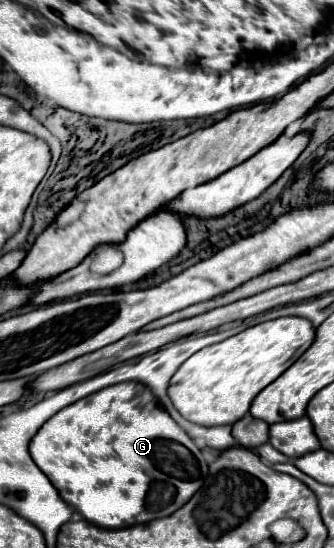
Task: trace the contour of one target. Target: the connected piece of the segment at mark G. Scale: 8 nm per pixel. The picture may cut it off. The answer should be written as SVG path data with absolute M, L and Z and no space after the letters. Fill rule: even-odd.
M117 383L93 393L55 413L31 439L29 453L37 467L49 477L65 503L73 505L87 521L121 529L167 517L181 509L203 485L207 463L191 437L169 417L155 395L141 383ZM151 507L159 511L149 513Z

